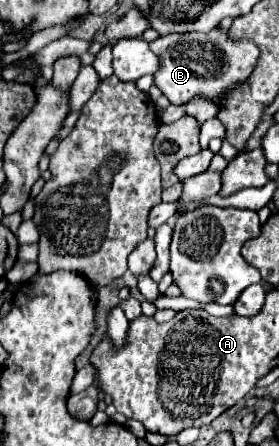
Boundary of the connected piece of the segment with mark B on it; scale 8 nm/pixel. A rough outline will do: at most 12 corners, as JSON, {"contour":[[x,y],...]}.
{"contour":[[208,32],[150,42],[154,84],[172,104],[224,106],[260,50]]}

